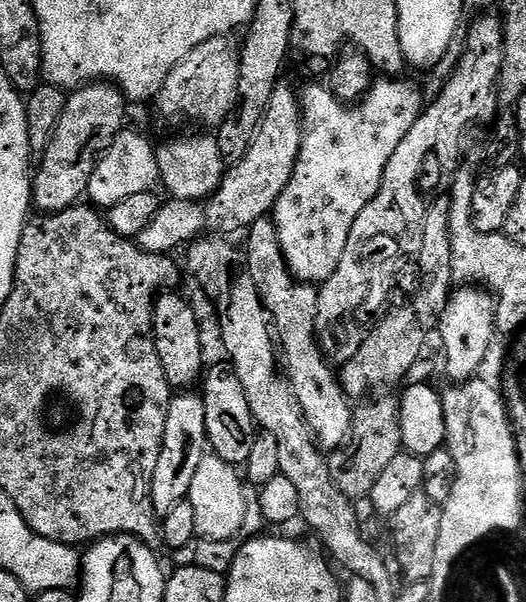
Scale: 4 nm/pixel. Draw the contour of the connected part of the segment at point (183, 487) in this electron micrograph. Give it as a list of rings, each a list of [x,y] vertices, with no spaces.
[[[194,391],[171,396],[160,459],[156,459],[156,475],[152,475],[152,503],[159,518],[167,517],[177,504],[189,498],[196,467],[207,456],[206,416],[201,396]]]

